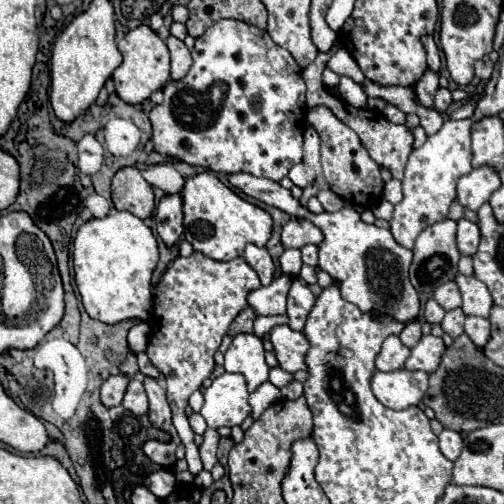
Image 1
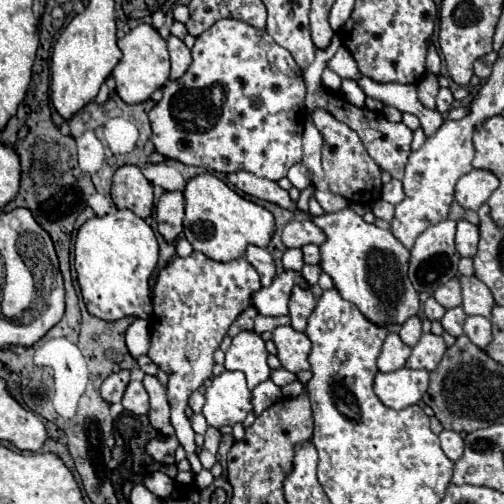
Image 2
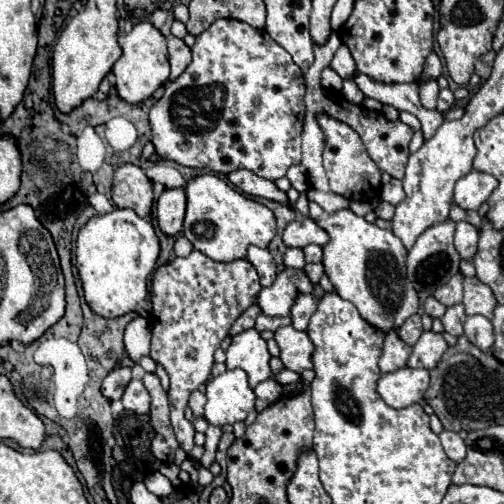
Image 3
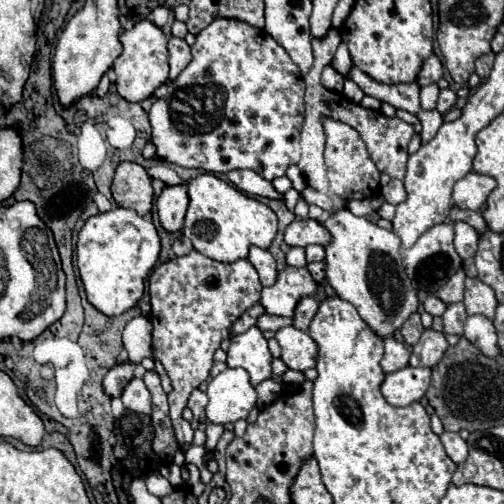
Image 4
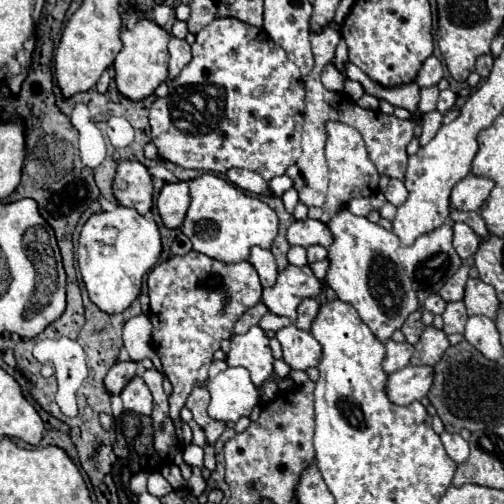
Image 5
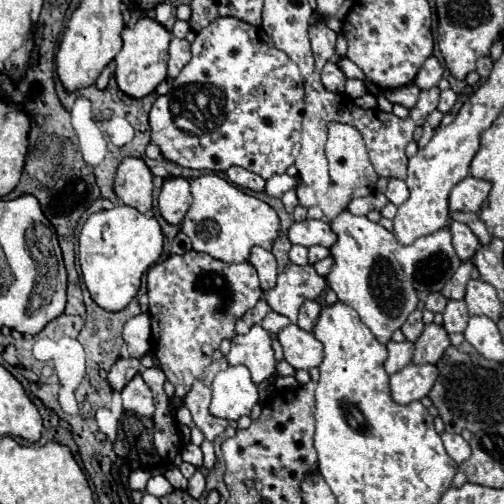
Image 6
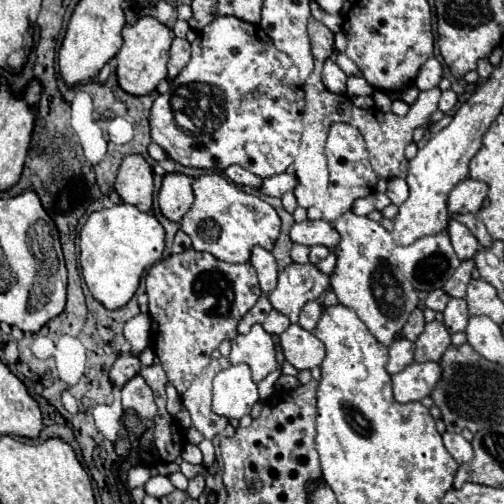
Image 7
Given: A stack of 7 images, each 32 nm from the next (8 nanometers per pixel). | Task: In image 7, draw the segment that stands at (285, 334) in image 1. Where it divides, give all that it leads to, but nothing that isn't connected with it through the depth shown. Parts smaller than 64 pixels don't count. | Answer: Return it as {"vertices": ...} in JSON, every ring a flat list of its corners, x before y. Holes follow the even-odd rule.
{"vertices":[[290,324,280,334,280,346,284,350,286,360,298,370,310,370,314,366,320,366,326,356,324,344,312,332,304,330,298,324]]}

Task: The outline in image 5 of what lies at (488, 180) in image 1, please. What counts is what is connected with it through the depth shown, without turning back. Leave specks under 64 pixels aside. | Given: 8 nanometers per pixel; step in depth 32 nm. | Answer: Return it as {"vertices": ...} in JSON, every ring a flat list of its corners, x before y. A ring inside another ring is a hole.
{"vertices":[[468,174,464,180,460,180,452,188,450,206,454,210,474,210,476,212,482,208,492,188,494,188,494,182,490,178]]}

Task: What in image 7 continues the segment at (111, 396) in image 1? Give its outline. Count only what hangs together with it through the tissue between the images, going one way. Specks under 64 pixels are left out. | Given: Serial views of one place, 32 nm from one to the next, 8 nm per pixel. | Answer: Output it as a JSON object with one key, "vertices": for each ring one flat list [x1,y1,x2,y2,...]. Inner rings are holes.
{"vertices":[[122,354,116,358,112,370,110,370,110,380,116,386,124,386,132,376,136,376,140,372,142,364,138,360,138,356,134,354]]}

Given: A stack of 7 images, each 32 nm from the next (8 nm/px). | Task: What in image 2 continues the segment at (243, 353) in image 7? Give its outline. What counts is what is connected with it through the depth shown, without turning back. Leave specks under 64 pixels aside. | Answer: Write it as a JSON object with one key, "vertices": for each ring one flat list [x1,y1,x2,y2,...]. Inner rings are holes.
{"vertices":[[240,332,232,338,230,348,226,350,226,370,242,370,248,378,248,388,254,390,260,382,270,378,268,350,264,340,254,332]]}

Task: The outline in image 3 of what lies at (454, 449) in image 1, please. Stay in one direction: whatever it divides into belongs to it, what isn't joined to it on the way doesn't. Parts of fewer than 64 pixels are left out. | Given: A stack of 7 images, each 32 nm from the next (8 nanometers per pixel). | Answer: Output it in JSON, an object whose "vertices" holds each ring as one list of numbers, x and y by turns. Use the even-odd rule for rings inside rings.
{"vertices":[[444,430,444,432,440,434,440,440,442,440,444,452,448,454,450,460,454,460,454,462,464,460,464,456,466,456,466,444,464,444,464,440,460,438,460,434]]}

